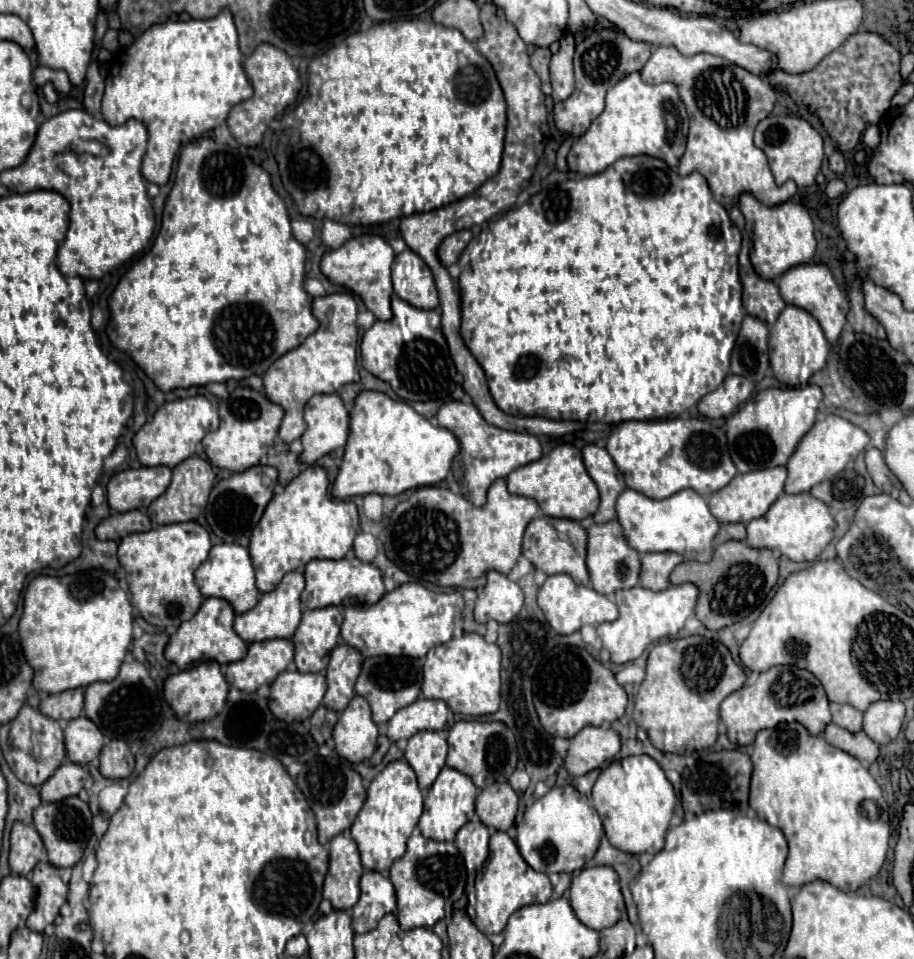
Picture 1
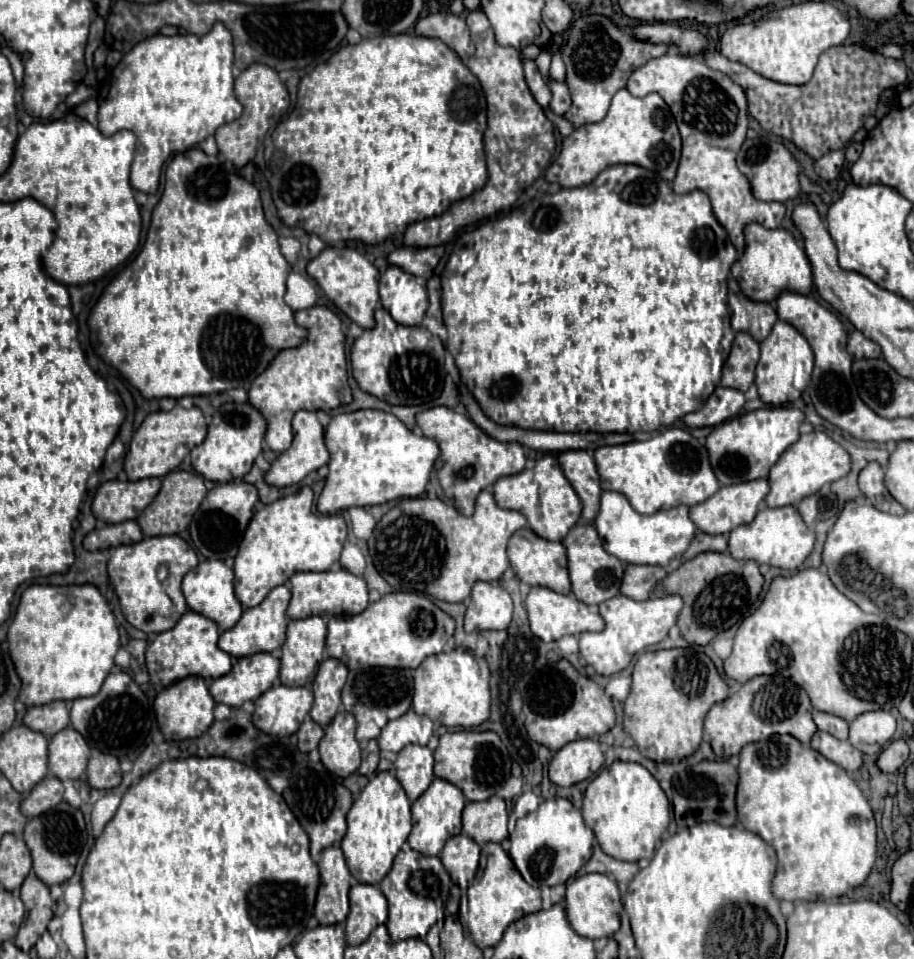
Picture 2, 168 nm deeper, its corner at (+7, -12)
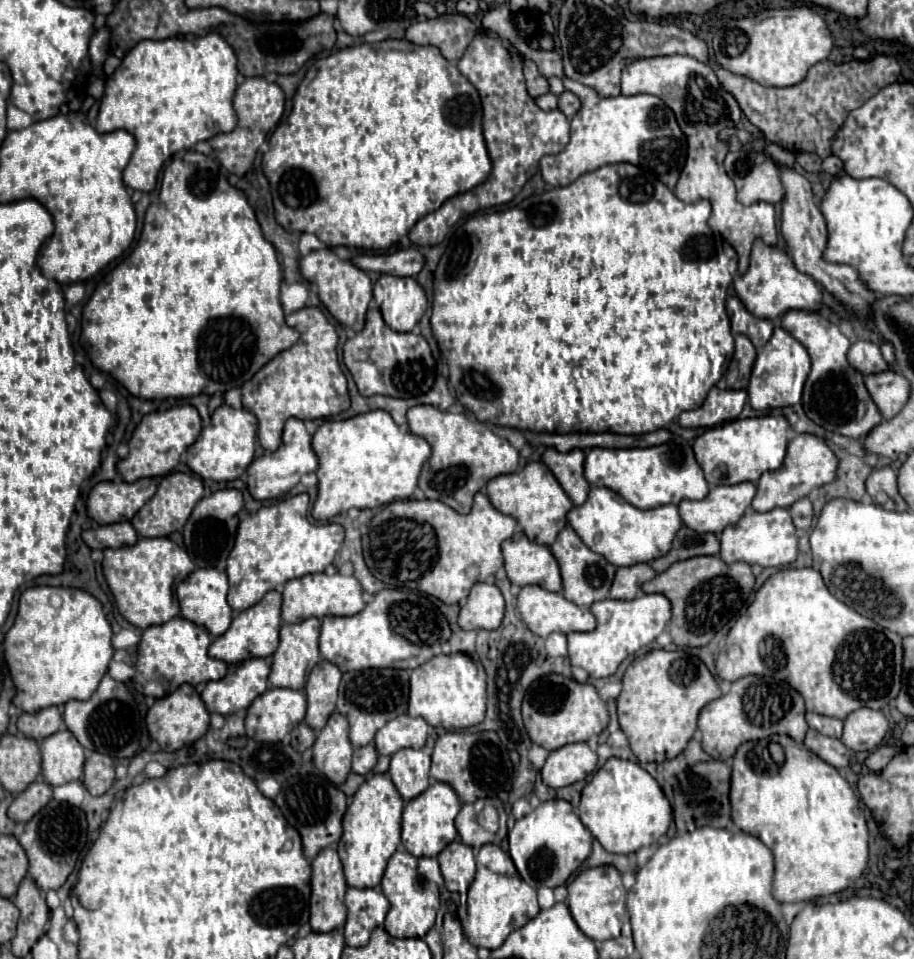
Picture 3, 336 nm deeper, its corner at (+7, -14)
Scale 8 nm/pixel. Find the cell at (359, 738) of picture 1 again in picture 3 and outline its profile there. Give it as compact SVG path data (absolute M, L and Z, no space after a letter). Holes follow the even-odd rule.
M333 712L325 724L325 728L319 732L315 744L313 744L313 764L319 772L323 772L333 784L343 784L345 778L349 776L351 772L351 754L353 754L353 748L351 748L351 742L349 742L349 724L347 724L347 718L341 716L339 712Z

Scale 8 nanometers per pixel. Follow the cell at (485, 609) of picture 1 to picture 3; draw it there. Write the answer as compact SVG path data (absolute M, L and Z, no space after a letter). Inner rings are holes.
M477 582L465 606L459 612L459 626L463 630L495 630L503 620L505 600L495 584Z

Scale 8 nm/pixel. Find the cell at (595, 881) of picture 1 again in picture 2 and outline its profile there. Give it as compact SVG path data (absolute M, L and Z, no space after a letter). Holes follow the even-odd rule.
M585 874L567 884L565 912L571 928L585 938L609 938L620 928L619 915L622 910L620 890L615 880L605 874Z

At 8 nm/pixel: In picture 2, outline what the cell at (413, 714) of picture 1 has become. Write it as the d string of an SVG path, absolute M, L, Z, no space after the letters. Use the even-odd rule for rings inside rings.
M413 710L403 714L397 720L387 722L379 740L379 748L399 752L407 744L421 744L425 746L433 734L433 722L427 716L419 716Z

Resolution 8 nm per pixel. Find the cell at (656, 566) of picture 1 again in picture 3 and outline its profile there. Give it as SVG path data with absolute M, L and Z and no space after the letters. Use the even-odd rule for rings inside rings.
M635 564L627 568L617 568L615 582L611 584L609 596L613 600L633 600L643 582L655 578L655 570L649 564Z

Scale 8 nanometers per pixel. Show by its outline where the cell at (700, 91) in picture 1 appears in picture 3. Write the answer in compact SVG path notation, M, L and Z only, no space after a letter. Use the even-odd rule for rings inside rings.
M671 54L671 56L655 56L641 58L627 64L621 72L621 94L655 94L663 98L663 102L675 112L681 130L687 136L689 152L687 162L681 172L681 178L675 188L675 196L683 202L711 202L711 218L709 226L717 230L737 252L739 256L739 274L747 272L751 244L755 238L761 238L767 246L777 244L777 228L775 228L775 210L767 202L757 202L751 206L743 206L735 198L735 186L723 168L725 154L729 152L727 142L721 142L717 134L725 126L735 126L741 118L741 108L737 100L725 92L713 72L713 68L697 58Z

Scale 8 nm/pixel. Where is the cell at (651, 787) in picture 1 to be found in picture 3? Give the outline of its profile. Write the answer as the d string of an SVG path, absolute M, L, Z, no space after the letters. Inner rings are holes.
M609 758L583 788L579 818L607 852L633 854L643 846L651 846L667 832L671 822L671 804L657 780L639 764Z

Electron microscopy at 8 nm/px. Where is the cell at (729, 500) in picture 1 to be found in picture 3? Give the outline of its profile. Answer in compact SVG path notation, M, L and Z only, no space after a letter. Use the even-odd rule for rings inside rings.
M751 482L715 486L703 500L679 502L679 516L685 526L699 534L721 534L743 516L743 512L751 506L755 492L755 484Z

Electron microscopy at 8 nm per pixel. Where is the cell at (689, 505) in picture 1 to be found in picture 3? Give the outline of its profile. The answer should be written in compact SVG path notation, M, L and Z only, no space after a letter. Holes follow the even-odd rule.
M605 486L591 488L587 500L567 512L567 522L579 534L579 538L583 538L583 544L587 548L603 554L613 566L633 566L639 562L651 562L667 554L677 530L681 528L679 510L675 504L639 510Z

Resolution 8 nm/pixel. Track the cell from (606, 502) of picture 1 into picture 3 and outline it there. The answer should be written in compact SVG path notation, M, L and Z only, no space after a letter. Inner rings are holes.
M545 448L545 452L541 454L541 462L555 474L557 482L563 486L565 494L575 506L581 506L587 500L589 484L583 476L583 450L571 450L563 454L559 450Z

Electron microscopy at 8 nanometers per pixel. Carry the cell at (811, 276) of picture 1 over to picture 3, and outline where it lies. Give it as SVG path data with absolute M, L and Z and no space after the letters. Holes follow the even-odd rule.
M789 310L783 318L783 328L797 338L811 356L811 372L803 388L803 410L819 426L829 432L837 432L849 438L863 438L871 428L875 428L883 418L873 404L863 376L847 362L847 350L851 342L841 334L841 330L825 320L819 312Z

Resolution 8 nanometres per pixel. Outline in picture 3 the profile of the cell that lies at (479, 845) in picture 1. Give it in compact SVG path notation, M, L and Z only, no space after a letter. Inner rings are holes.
M455 840L439 854L439 868L449 892L465 894L475 878L475 856L471 846Z

